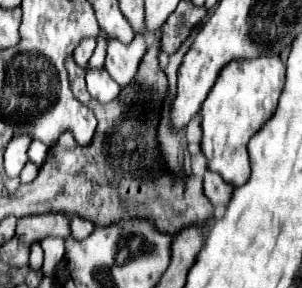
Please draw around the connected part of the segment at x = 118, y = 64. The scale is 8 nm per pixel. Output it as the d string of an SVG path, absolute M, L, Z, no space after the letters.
M136 35L128 45L110 39L108 41L108 55L106 55L106 71L110 73L110 77L120 83L120 87L130 85L130 81L134 81L138 65L146 53L148 45L144 41L142 35Z

